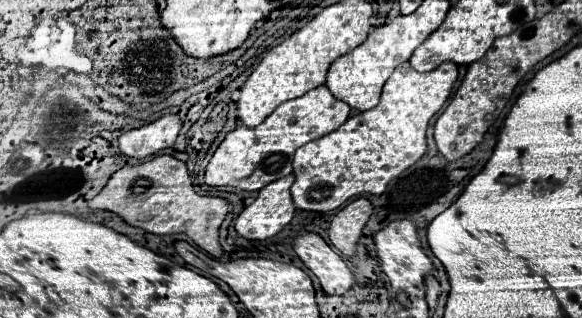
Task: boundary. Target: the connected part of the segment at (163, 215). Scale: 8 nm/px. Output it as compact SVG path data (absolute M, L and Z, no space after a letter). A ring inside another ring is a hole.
M157 155L145 163L121 167L109 177L101 193L89 201L89 207L113 211L127 223L155 235L185 233L209 255L223 255L219 227L229 211L229 203L223 197L203 197L195 193L185 163L171 155Z

